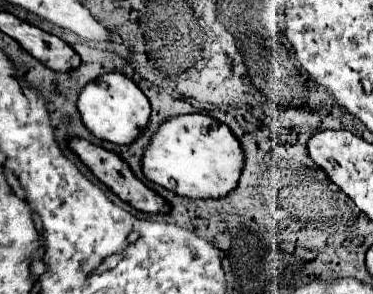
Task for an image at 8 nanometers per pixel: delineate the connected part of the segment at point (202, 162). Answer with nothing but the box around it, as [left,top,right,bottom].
[142,114,244,200]

